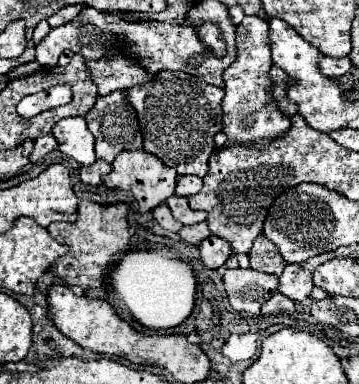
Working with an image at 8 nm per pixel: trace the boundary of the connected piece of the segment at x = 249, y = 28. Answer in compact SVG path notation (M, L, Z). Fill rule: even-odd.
M246 16L236 30L238 56L230 68L224 70L224 132L230 140L238 144L250 144L264 138L280 136L290 128L290 118L282 114L278 104L272 100L272 80L270 80L270 44L268 44L268 22L258 16Z

